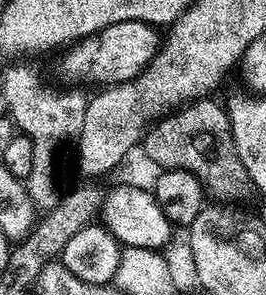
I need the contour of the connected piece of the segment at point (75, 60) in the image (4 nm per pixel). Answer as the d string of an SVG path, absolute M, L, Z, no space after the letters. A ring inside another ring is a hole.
M122 22L81 38L66 51L63 74L71 82L96 82L96 87L106 88L117 82L133 80L153 60L159 50L161 34L146 22Z

